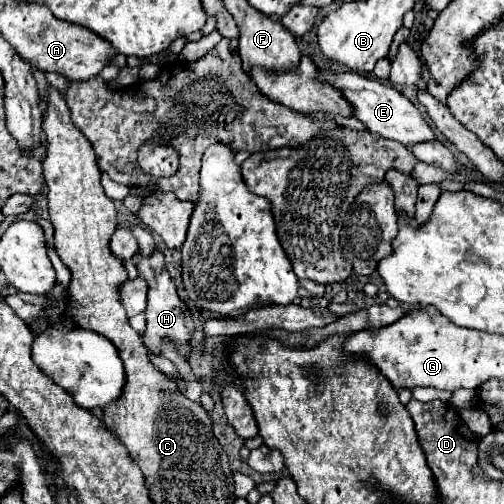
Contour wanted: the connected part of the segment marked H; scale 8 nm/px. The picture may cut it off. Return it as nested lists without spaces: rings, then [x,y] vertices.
[[[156,251],[150,257],[136,257],[138,275],[148,281],[148,307],[146,307],[146,331],[142,335],[142,343],[152,355],[162,355],[162,343],[170,341],[176,351],[188,359],[190,357],[190,339],[194,333],[194,319],[188,305],[178,297],[176,285],[164,269],[164,255]]]

